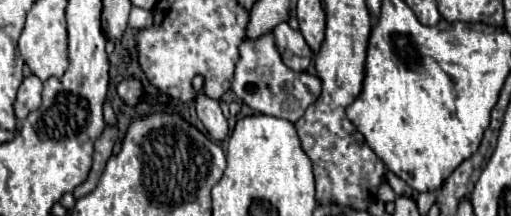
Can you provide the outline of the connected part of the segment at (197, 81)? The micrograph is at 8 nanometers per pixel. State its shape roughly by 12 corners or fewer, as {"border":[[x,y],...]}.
{"border":[[196,75],[196,113],[212,139],[222,141],[230,133],[218,101],[206,97],[204,77]]}

